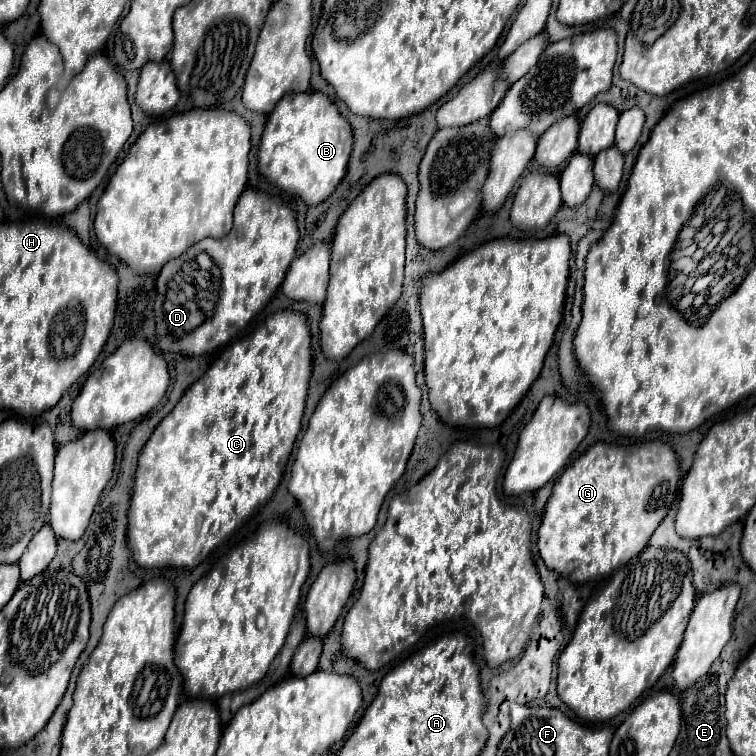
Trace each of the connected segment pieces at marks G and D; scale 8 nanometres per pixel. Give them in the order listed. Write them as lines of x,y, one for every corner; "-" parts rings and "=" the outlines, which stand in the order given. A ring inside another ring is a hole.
596,442
554,484
538,530
538,552
548,570
570,582
610,576
650,540
676,500
680,466
674,450
660,442
618,446
=
248,188
242,192
236,208
234,208
234,226
228,236
222,240
216,238
204,238
188,252
180,254
178,258
172,258
158,274
156,282
156,302
154,302
154,314
156,314
156,334
158,334
158,346
168,352
180,352
188,356
202,356
208,352
214,352
216,348
224,346
228,340
232,340
248,322
250,318
268,304
272,294
280,288
290,262
294,260
298,244
298,222
296,212
286,204
262,190
-
200,252
206,252
212,260
212,268
202,268
196,262
196,256

